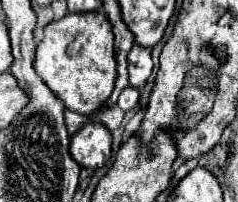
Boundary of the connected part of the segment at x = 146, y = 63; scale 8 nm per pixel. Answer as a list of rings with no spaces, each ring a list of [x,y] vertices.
[[[133,45],[133,51],[129,53],[129,83],[141,89],[147,83],[151,71],[153,71],[151,49]]]

